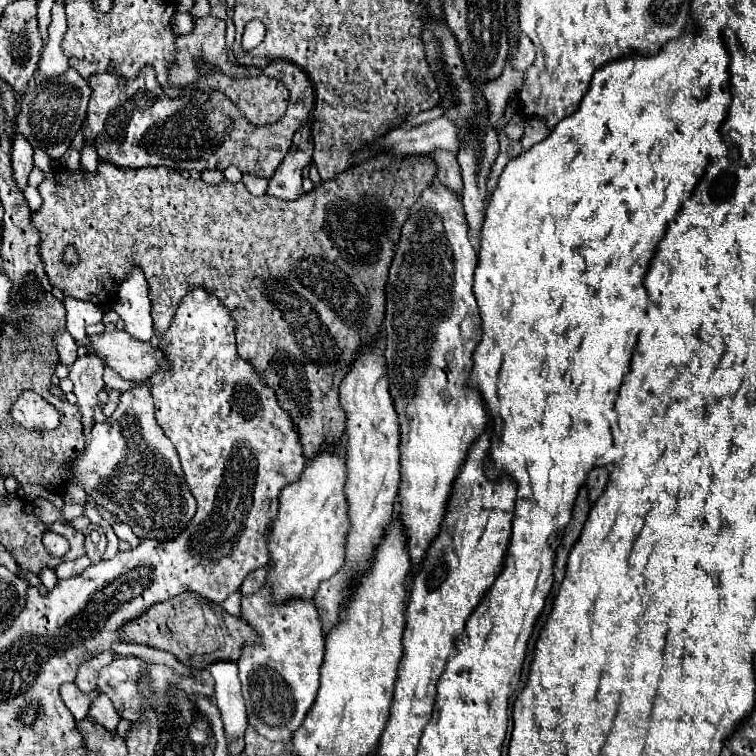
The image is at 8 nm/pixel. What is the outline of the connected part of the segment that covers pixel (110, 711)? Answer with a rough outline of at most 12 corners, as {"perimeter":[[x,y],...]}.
{"perimeter":[[106,695],[90,703],[88,715],[94,723],[114,733],[118,711]]}

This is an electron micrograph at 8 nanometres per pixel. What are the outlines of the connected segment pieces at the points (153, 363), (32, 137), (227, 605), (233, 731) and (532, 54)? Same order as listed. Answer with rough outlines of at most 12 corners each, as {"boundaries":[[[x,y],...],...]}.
{"boundaries":[[[126,331],[88,335],[86,349],[128,381],[148,383],[162,353]],[[74,69],[34,77],[14,133],[50,159],[82,127],[90,87]],[[242,593],[234,595],[222,603],[230,615],[240,617]],[[236,661],[208,669],[230,753],[244,749],[246,721]],[[520,35],[512,67],[526,71],[536,59],[534,45]]]}

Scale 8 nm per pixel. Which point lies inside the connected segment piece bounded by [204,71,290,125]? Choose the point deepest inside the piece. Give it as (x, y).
(263, 100)

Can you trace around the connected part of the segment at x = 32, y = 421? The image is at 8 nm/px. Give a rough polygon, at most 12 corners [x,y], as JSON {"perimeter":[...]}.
{"perimeter":[[20,395],[12,419],[24,429],[56,429],[58,411],[40,395]]}

